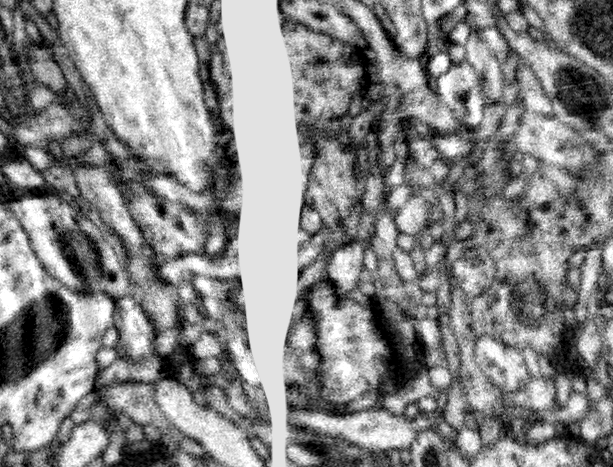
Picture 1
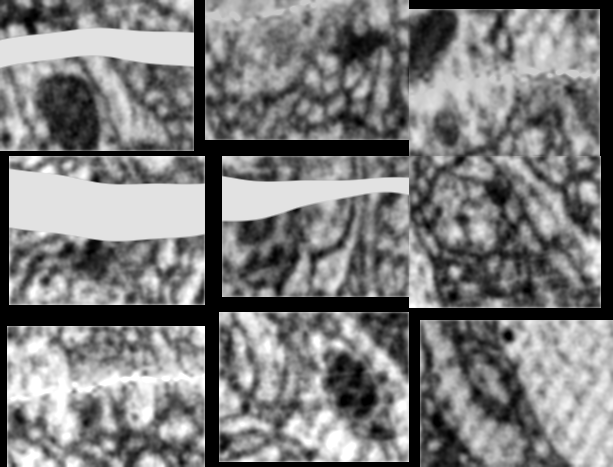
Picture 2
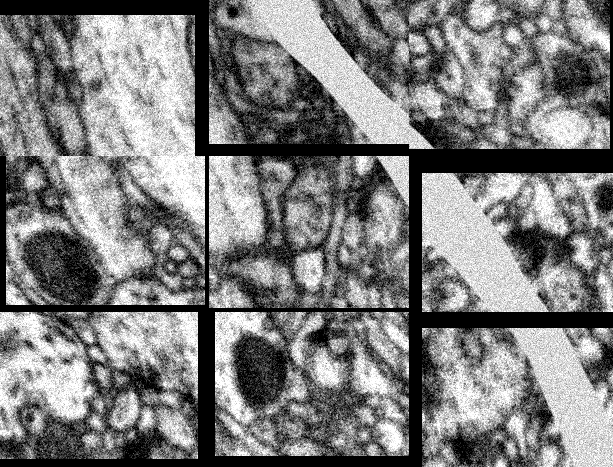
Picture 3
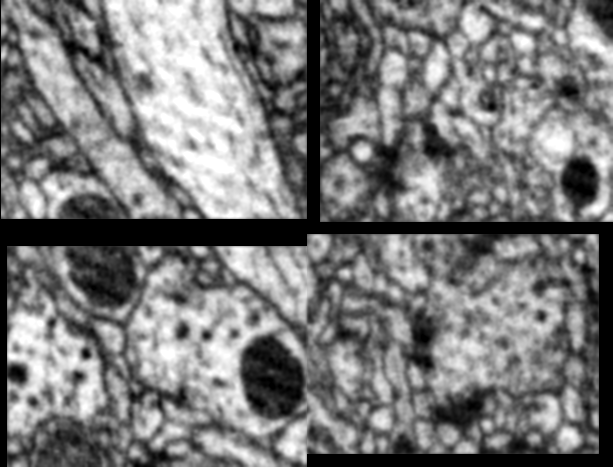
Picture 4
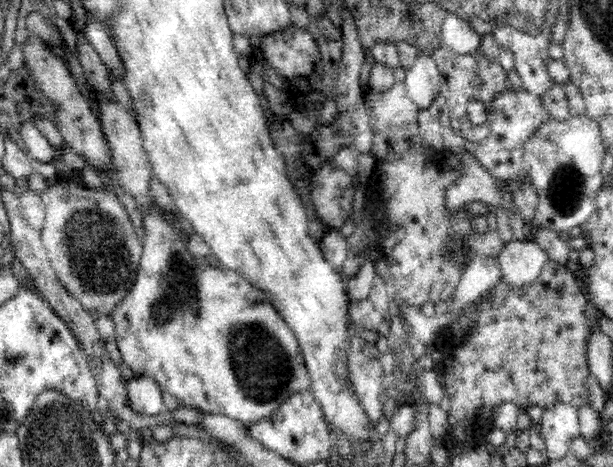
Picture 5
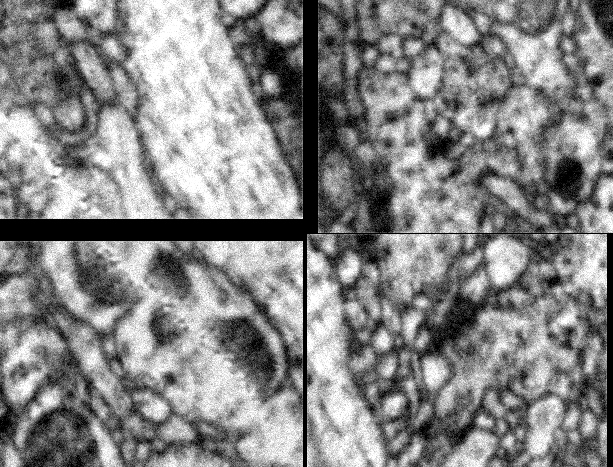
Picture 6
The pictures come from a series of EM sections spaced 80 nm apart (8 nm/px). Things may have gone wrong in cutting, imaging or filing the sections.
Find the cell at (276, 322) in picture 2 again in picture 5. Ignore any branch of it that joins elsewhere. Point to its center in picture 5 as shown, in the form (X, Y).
(457, 71)

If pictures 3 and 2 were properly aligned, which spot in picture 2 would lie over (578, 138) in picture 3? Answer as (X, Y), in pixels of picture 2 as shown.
(355, 455)

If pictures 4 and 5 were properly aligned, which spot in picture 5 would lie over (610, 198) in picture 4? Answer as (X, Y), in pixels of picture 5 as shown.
(597, 210)

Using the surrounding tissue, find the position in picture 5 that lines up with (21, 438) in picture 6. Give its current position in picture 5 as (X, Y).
(17, 424)

